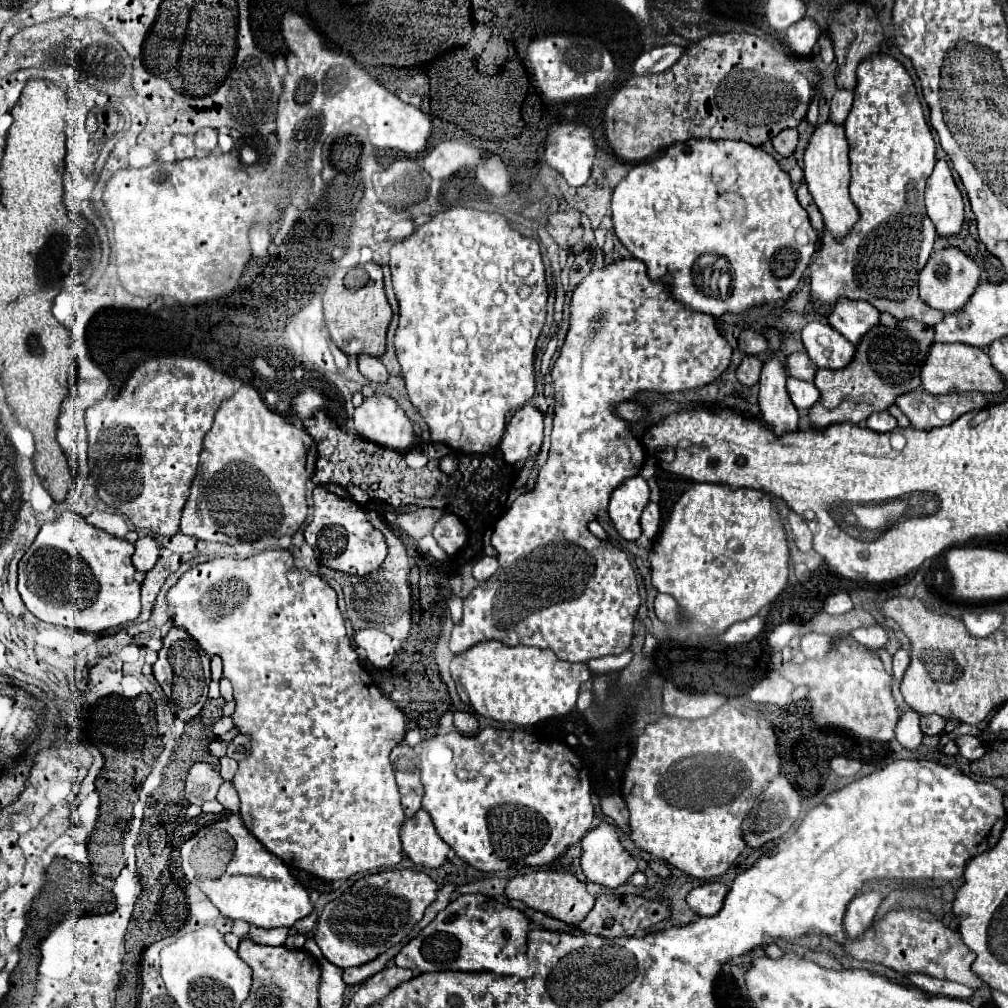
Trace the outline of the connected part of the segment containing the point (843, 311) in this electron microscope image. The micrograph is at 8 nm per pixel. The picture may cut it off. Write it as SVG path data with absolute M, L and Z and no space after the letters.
M838 299L834 307L826 313L830 327L844 335L850 343L860 343L862 335L880 323L878 309L866 301Z

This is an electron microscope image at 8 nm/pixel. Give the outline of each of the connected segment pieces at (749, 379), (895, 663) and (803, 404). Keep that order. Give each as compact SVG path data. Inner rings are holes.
M746 355L740 365L736 367L736 377L738 381L744 385L744 387L752 387L758 383L758 377L760 377L760 367L762 363L758 361L758 357L754 355Z
M898 649L894 655L892 655L892 671L894 671L894 677L900 681L904 677L904 671L910 663L910 653L904 651L904 649Z
M788 377L788 393L796 409L810 409L820 399L820 391L812 381L800 381L794 377Z

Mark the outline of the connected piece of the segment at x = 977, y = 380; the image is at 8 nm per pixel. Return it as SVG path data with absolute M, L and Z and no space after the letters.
M934 343L930 355L922 367L922 387L928 393L944 395L944 393L964 393L964 391L980 391L980 393L1000 393L1004 389L1002 375L992 367L986 351L978 347L970 347L964 343Z

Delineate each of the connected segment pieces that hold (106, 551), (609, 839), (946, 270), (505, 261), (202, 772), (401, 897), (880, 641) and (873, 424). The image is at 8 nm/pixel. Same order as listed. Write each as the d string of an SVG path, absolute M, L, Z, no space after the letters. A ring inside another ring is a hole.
M66 511L58 519L42 525L38 537L20 559L18 593L32 615L52 625L62 625L74 631L88 633L102 633L110 627L128 625L140 615L140 585L134 581L136 569L130 559L132 553L134 545L126 539L112 537L106 531L88 525L84 517Z
M600 823L582 839L580 867L588 881L618 889L636 873L636 861L622 847L610 823Z
M946 247L946 249L936 251L936 253L930 255L926 267L922 269L918 287L922 289L922 299L930 307L940 309L942 313L952 313L952 311L958 311L958 309L964 307L964 303L972 297L978 283L980 283L978 265L968 255L964 255L960 249Z
M446 209L436 213L426 225L420 225L410 237L396 241L390 251L390 271L392 287L400 305L400 323L394 337L396 355L402 367L402 377L406 379L406 391L410 401L418 407L422 417L430 427L430 439L450 445L456 451L464 453L486 453L500 443L500 437L506 427L506 415L516 411L520 405L526 405L534 395L534 351L540 337L540 331L546 321L546 303L548 303L548 283L544 277L544 263L540 255L540 245L532 237L524 237L520 231L512 229L504 215L486 213L476 209Z
M194 763L186 777L184 797L188 803L202 805L206 801L216 799L220 785L222 785L222 777L218 771L214 771L208 763Z
M386 869L364 875L322 909L314 941L322 955L340 969L364 965L400 943L412 931L422 919L424 909L436 899L436 891L438 885L426 873L414 869Z
M870 625L870 627L858 627L854 629L852 633L852 639L860 639L862 645L868 645L868 647L884 647L888 643L888 633L884 627L880 625Z
M878 411L878 413L874 413L874 415L868 417L866 425L868 425L870 429L878 431L878 433L886 433L886 431L890 431L890 429L896 429L896 419L894 419L888 411Z

